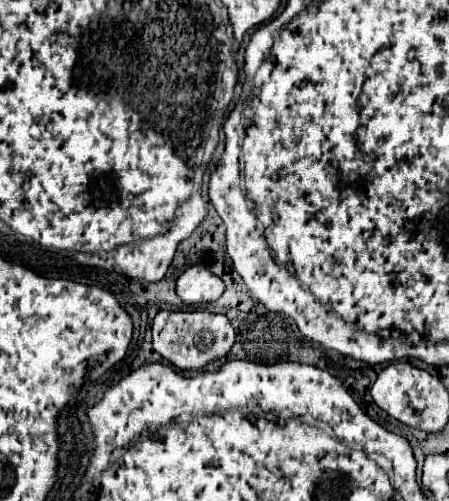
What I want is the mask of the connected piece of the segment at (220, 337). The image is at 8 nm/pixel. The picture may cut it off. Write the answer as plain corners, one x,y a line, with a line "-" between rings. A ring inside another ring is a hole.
204,310
196,312
158,312
152,324
154,350
174,364
178,370
204,370
210,362
224,358
234,340
236,332
224,314
210,314

